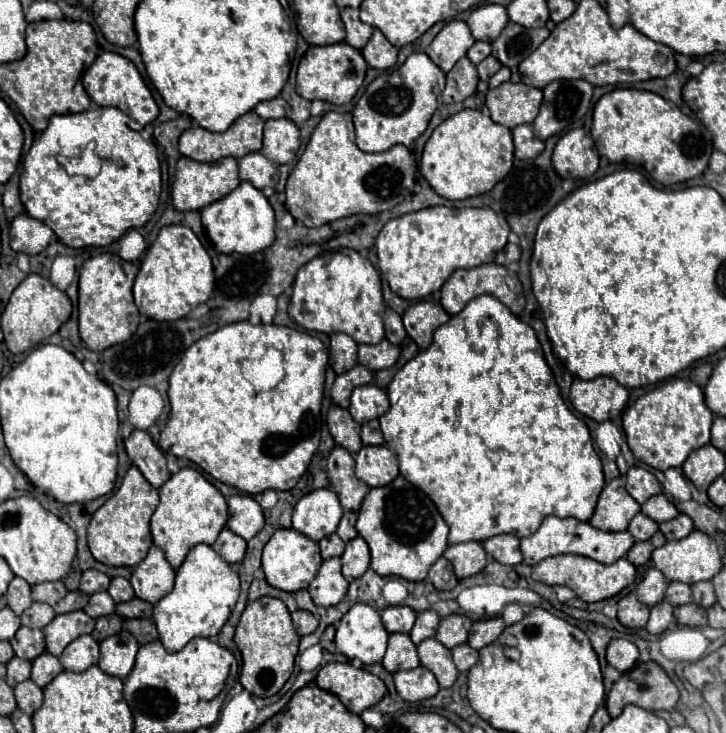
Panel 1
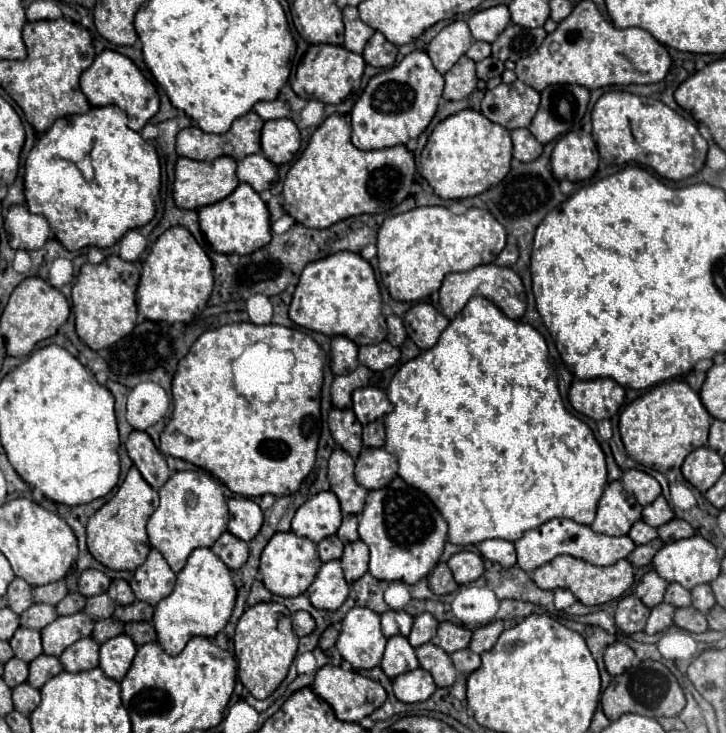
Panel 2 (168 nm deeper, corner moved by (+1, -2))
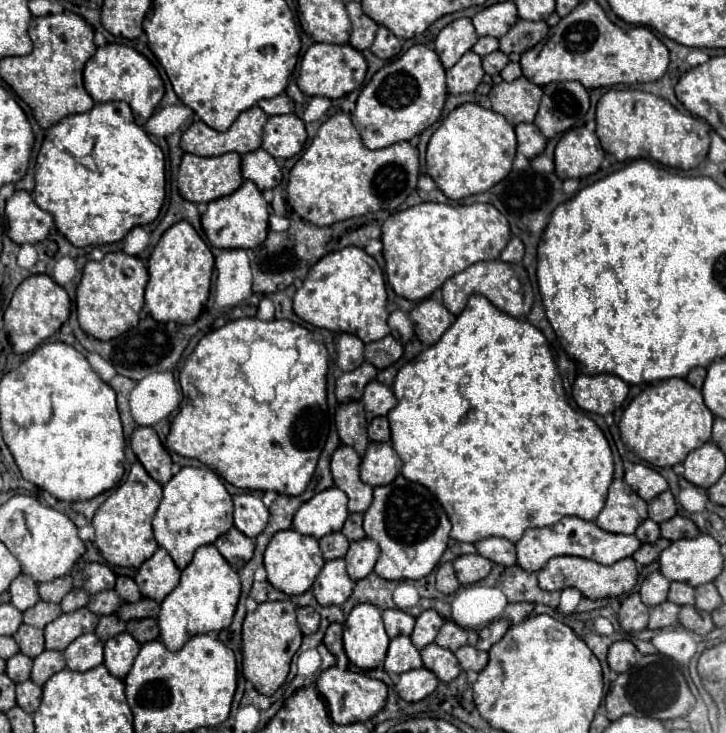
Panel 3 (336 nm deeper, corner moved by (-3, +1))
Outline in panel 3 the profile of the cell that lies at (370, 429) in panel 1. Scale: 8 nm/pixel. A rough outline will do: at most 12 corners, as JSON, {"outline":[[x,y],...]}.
{"outline":[[373,418],[367,432],[373,442],[391,440],[387,418]]}

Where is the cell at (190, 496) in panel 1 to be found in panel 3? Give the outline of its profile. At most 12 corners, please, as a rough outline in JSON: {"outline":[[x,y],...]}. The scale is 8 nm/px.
{"outline":[[207,466],[165,486],[155,540],[179,570],[233,526],[233,500]]}

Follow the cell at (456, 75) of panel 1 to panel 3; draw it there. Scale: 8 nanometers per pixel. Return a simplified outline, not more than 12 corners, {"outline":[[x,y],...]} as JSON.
{"outline":[[469,50],[447,70],[449,94],[473,92],[485,72]]}

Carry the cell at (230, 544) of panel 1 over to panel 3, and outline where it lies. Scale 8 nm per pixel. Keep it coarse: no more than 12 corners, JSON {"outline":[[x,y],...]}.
{"outline":[[229,528],[215,546],[233,568],[253,556],[253,540]]}

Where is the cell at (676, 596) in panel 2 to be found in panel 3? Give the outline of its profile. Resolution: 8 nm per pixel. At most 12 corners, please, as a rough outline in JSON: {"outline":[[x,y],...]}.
{"outline":[[671,582],[669,602],[695,604],[695,590],[685,582]]}

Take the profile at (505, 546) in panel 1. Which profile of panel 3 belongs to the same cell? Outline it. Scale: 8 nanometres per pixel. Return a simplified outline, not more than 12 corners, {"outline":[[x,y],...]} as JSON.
{"outline":[[485,538],[475,544],[483,558],[513,566],[515,544],[505,538]]}

